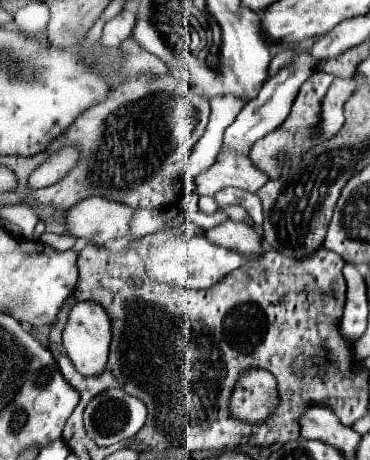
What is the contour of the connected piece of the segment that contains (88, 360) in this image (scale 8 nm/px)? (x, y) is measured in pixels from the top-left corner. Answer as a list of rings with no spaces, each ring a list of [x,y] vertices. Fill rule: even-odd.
[[[77,303],[71,313],[69,313],[69,321],[65,325],[63,331],[63,347],[69,355],[69,359],[73,361],[75,369],[81,375],[99,375],[101,369],[105,369],[107,363],[107,355],[109,355],[109,343],[111,343],[111,319],[105,313],[105,309],[97,303]]]

